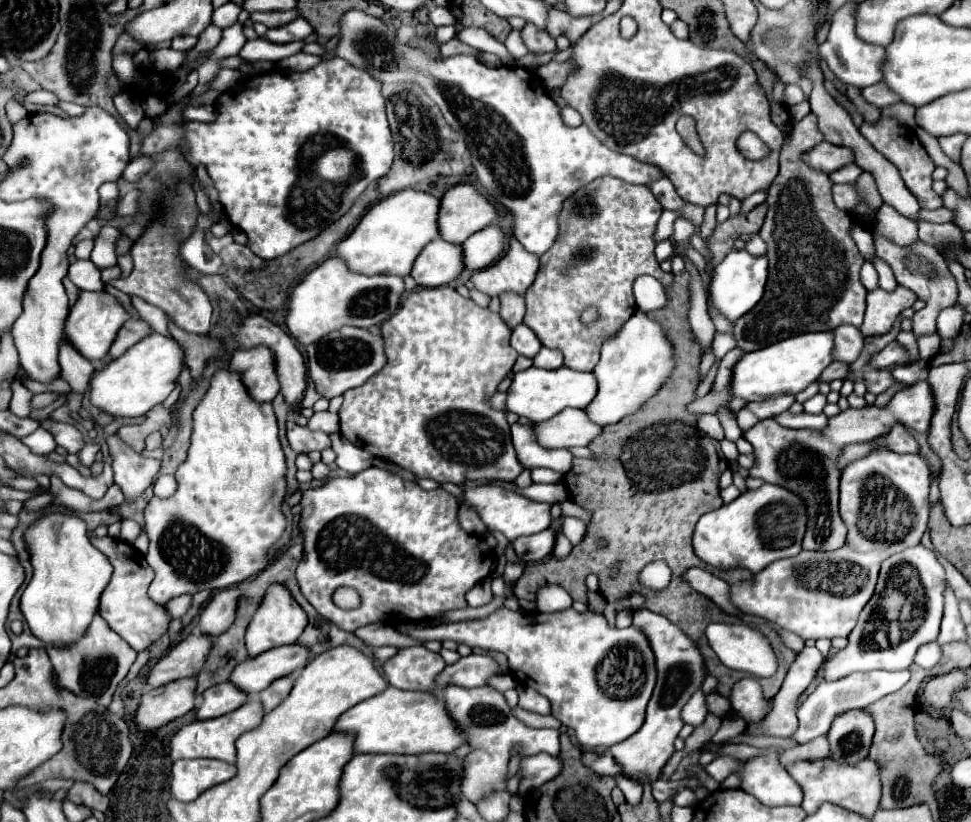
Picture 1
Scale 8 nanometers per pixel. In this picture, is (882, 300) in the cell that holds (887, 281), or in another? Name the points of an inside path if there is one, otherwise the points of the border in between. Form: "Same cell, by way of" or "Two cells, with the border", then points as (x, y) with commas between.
Two cells, with the border (879, 288), (884, 289), (885, 291), (894, 291), (898, 287), (898, 285)

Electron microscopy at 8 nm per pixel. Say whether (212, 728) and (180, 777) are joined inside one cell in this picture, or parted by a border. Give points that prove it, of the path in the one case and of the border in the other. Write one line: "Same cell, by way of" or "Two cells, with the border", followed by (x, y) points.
Two cells, with the border (171, 762), (183, 759), (211, 758), (226, 761), (230, 764), (236, 764)

